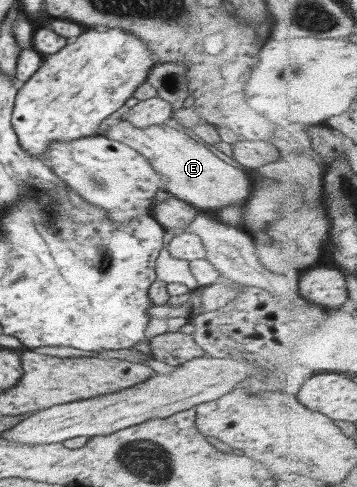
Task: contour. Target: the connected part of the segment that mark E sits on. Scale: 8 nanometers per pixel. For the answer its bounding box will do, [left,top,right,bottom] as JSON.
[102,118,250,211]

